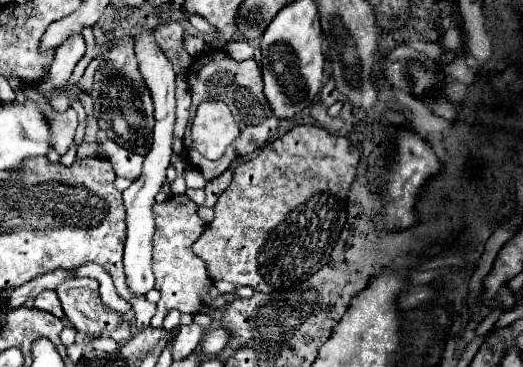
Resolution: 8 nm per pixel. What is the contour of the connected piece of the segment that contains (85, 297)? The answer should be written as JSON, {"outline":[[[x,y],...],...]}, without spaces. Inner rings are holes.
{"outline":[[[88,277],[69,278],[56,288],[56,294],[58,294],[60,302],[62,302],[62,308],[64,308],[64,314],[66,314],[68,322],[70,322],[80,334],[86,334],[88,338],[108,336],[108,338],[116,340],[118,344],[128,342],[128,338],[132,336],[130,324],[128,324],[128,322],[122,322],[118,312],[108,310],[108,308],[102,304],[102,300],[100,300],[100,296],[98,296],[99,283],[97,280]]]}

